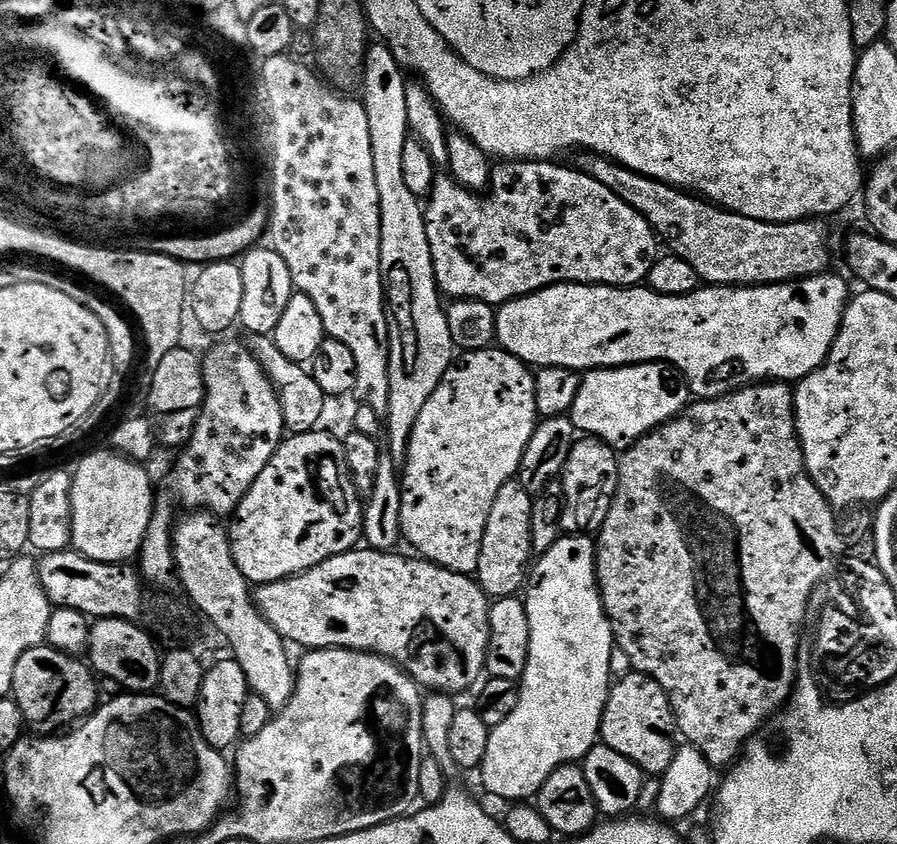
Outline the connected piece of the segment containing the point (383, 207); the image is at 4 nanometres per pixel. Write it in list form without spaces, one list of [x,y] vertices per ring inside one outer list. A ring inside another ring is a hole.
[[[376,42],[369,47],[365,55],[365,76],[362,87],[362,103],[366,110],[366,119],[370,121],[370,150],[374,150],[374,182],[378,182],[378,202],[380,203],[380,221],[382,222],[382,246],[380,247],[380,269],[382,270],[382,282],[384,283],[384,303],[388,314],[388,349],[390,350],[390,406],[386,417],[386,432],[388,428],[388,448],[393,460],[400,462],[408,454],[408,443],[410,442],[410,434],[414,430],[414,422],[418,422],[418,414],[422,414],[422,406],[426,406],[426,402],[430,402],[430,394],[434,394],[434,390],[438,390],[438,382],[442,382],[442,378],[446,374],[446,370],[451,368],[454,363],[454,345],[450,338],[450,326],[448,325],[448,313],[445,305],[440,305],[442,301],[442,293],[440,287],[436,284],[434,278],[434,262],[430,254],[430,242],[426,238],[426,222],[424,221],[424,209],[422,207],[421,197],[410,194],[410,190],[406,186],[402,175],[402,149],[406,146],[406,142],[410,138],[408,130],[408,119],[406,118],[406,83],[405,69],[401,68],[399,62],[394,58],[394,54],[389,50],[388,45],[383,42]]]

